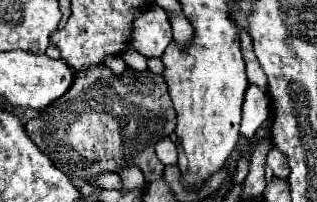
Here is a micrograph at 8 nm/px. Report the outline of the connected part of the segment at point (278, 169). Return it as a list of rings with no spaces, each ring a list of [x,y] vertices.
[[[275,147],[269,151],[267,155],[267,163],[271,165],[275,177],[281,177],[281,179],[287,179],[289,177],[289,165],[287,165],[287,159],[285,155],[281,155],[281,151],[277,151]]]

